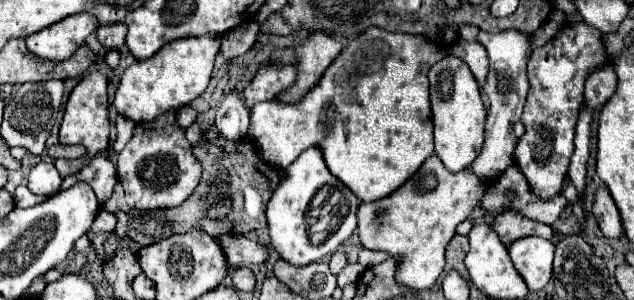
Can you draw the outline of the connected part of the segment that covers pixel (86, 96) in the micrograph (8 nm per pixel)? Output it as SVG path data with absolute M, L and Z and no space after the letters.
M92 71L88 75L84 75L84 79L74 87L74 91L68 97L66 103L66 111L64 111L64 119L60 125L60 143L62 145L82 145L86 147L86 155L78 157L78 159L56 159L56 169L62 177L74 175L78 173L96 153L104 151L110 143L110 121L108 121L108 95L106 95L106 87L108 87L108 77L102 71Z

